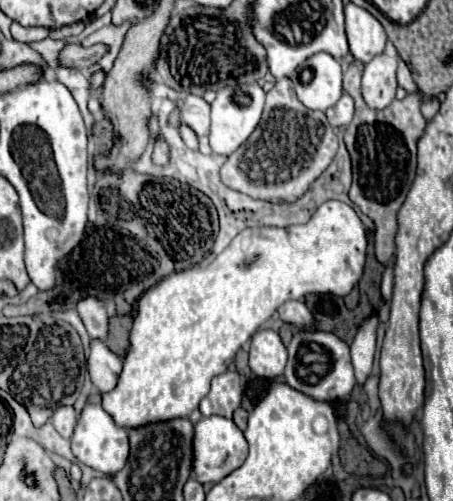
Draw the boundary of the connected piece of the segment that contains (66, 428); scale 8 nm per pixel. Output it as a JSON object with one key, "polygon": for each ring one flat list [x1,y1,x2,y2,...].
{"polygon":[[58,407,52,415,52,423,56,427,56,431,62,435,62,437,72,437,74,433,74,425,76,425,76,415,74,415,74,409,72,407]]}

